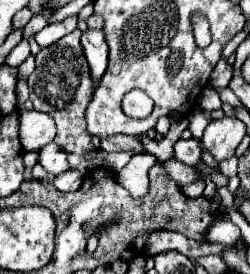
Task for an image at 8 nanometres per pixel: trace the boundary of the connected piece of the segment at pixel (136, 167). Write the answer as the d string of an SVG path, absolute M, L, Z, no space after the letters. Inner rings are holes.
M150 153L134 155L130 163L122 171L118 171L114 177L122 187L134 193L134 198L143 197L148 191L148 169L152 167L152 163L158 163L158 159Z

